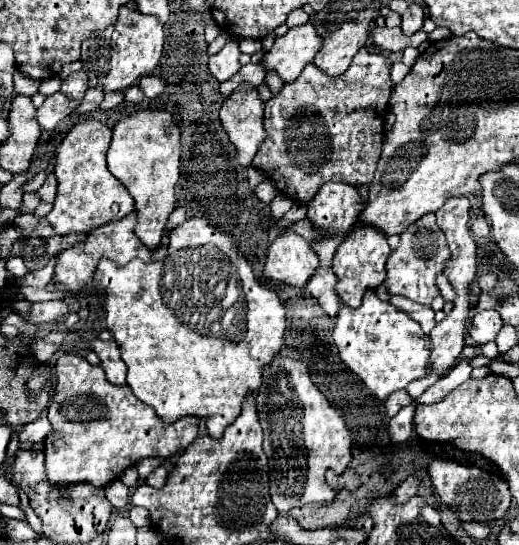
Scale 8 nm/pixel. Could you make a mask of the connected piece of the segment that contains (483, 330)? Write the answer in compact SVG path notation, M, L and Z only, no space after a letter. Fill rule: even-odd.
M481 311L471 317L469 325L469 337L477 343L483 345L487 341L493 341L497 337L497 329L501 329L503 321L497 311Z

